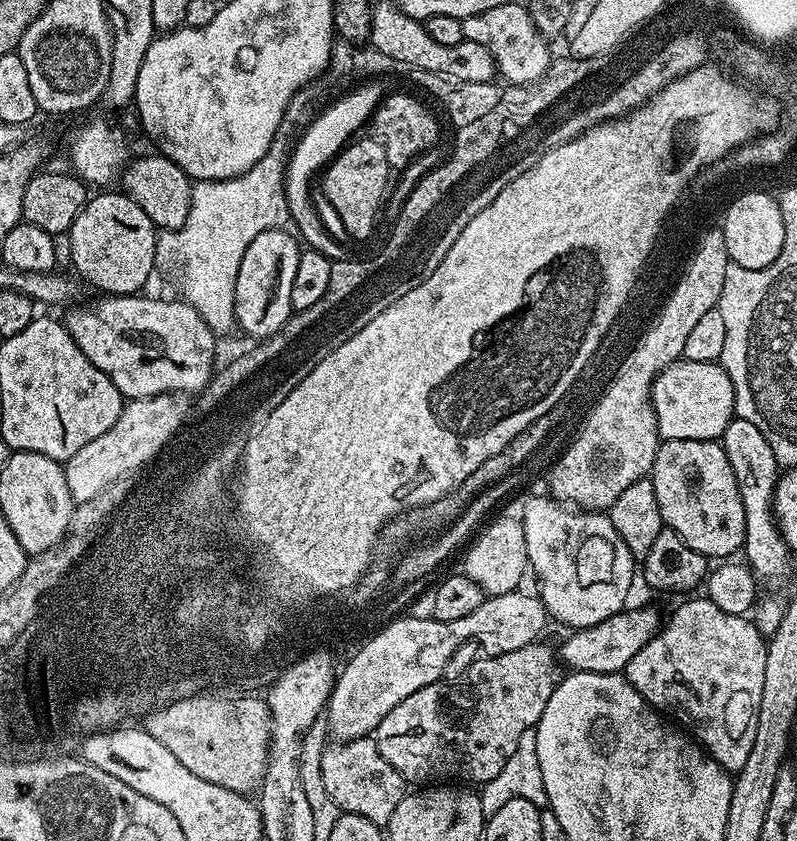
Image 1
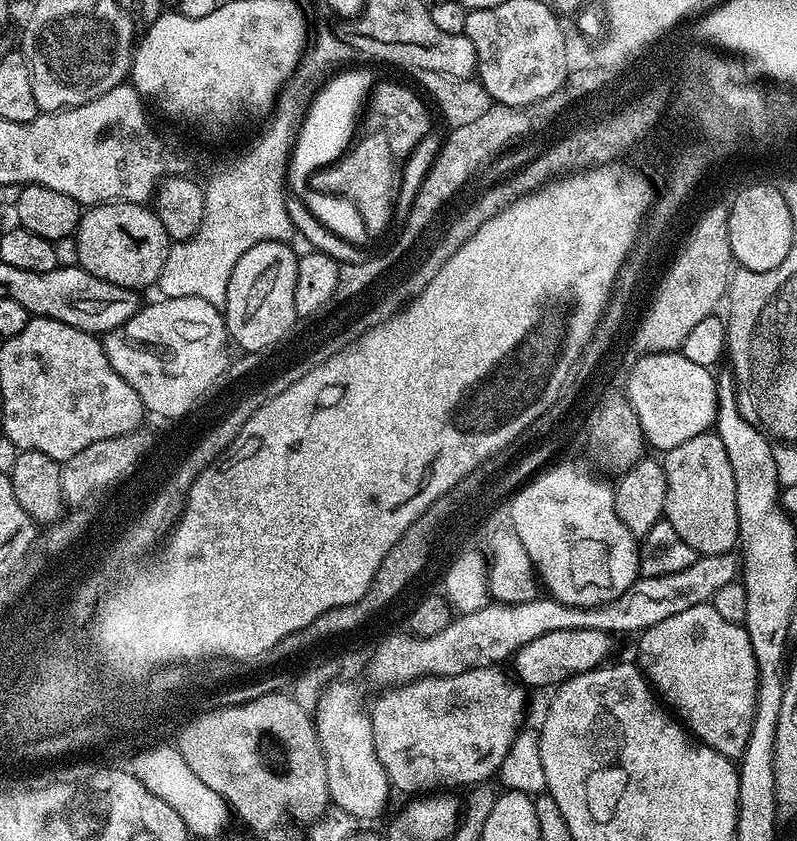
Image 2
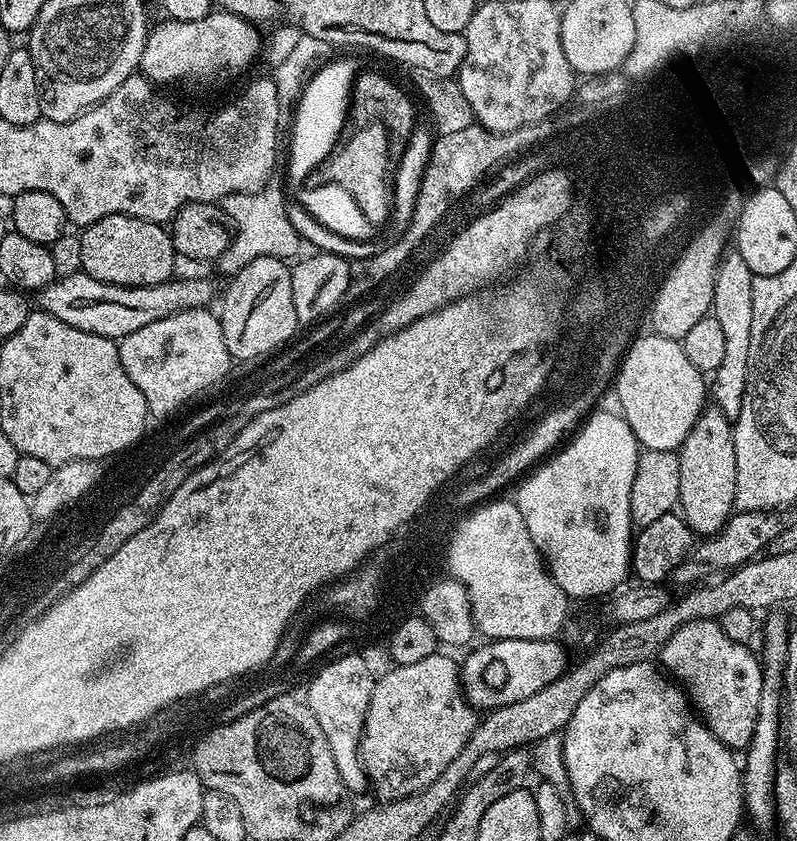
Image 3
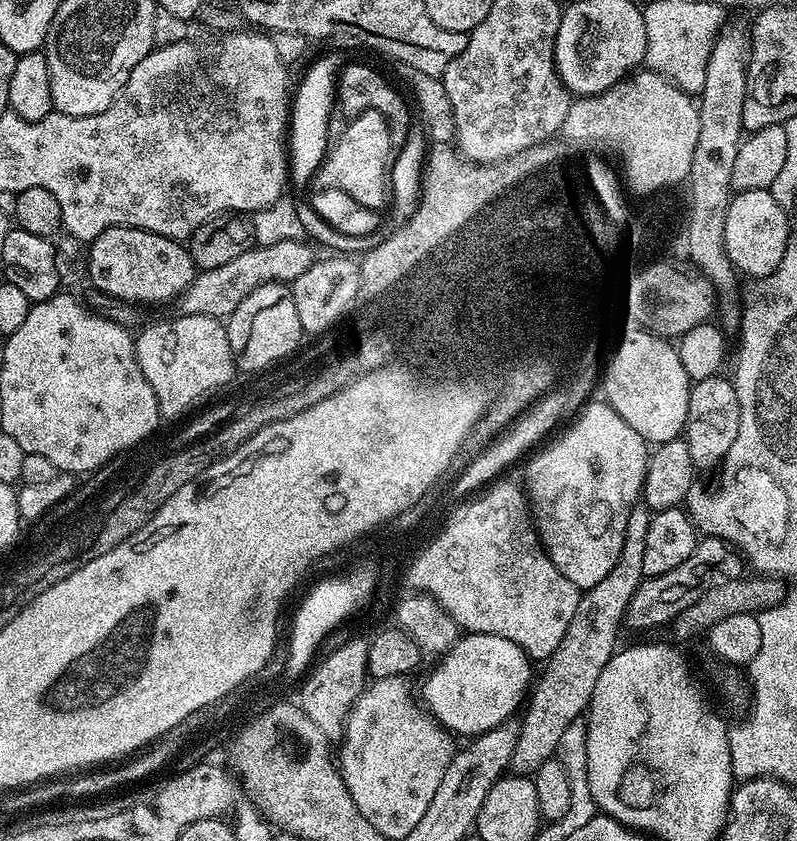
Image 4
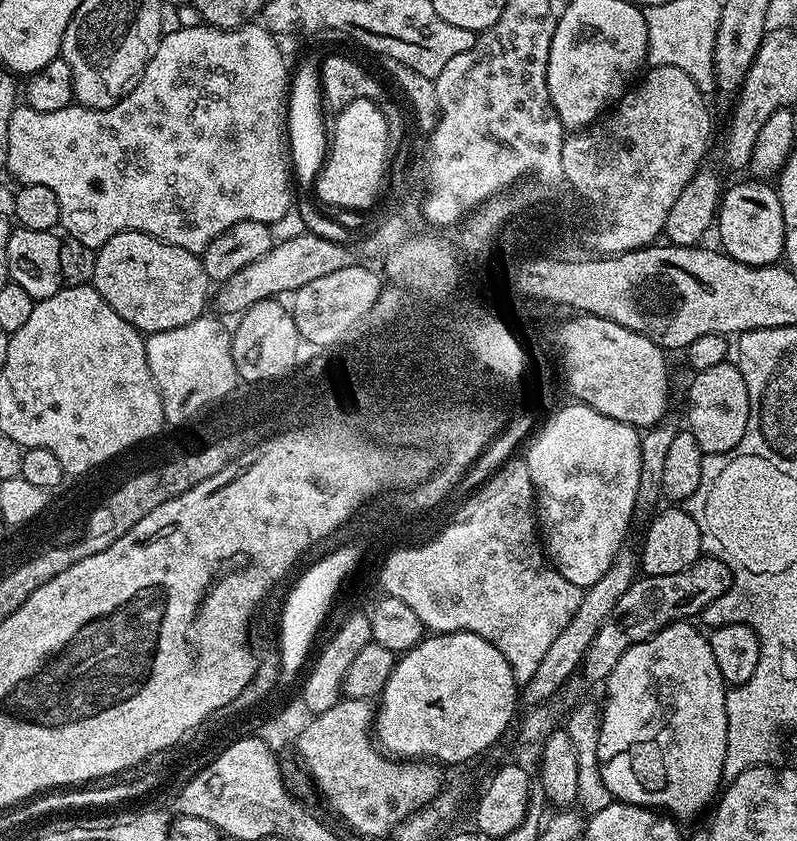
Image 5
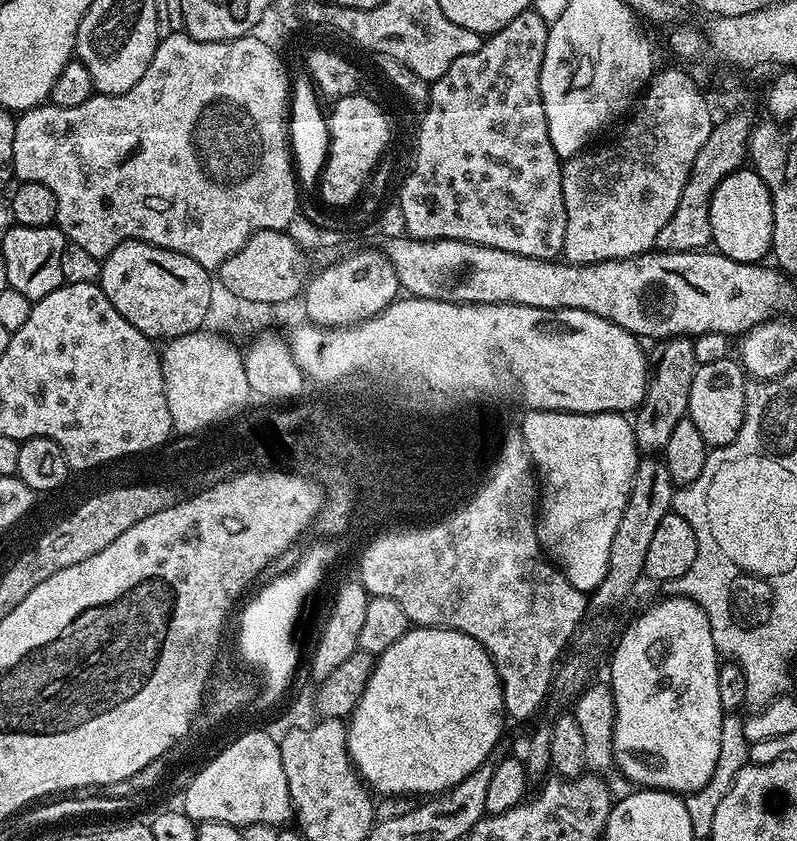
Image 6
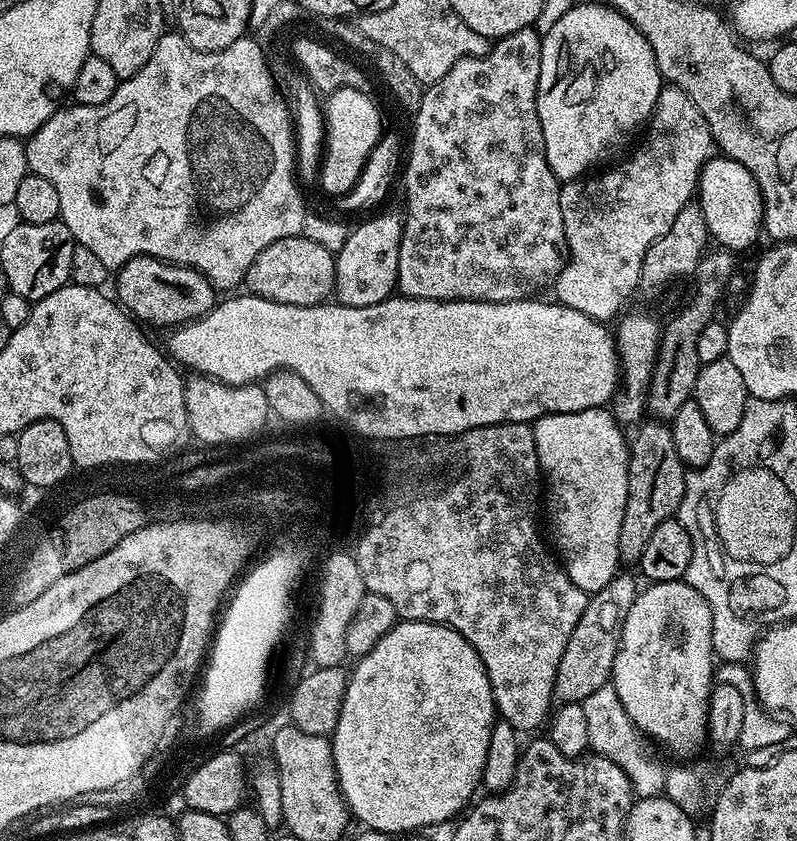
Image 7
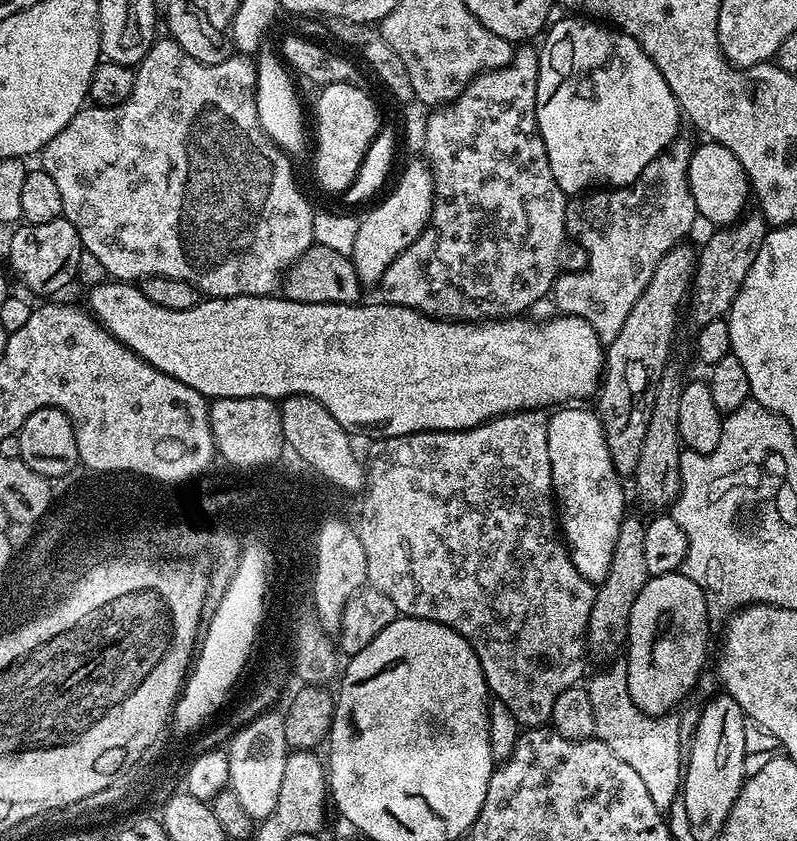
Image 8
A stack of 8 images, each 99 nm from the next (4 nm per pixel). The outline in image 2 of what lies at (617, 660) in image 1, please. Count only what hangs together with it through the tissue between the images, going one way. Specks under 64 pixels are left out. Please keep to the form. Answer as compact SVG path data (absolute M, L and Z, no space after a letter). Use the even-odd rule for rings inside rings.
M564 629L542 634L515 653L515 679L529 689L555 689L566 683L571 676L601 667L611 657L608 655L612 652L612 641L612 633L594 629Z

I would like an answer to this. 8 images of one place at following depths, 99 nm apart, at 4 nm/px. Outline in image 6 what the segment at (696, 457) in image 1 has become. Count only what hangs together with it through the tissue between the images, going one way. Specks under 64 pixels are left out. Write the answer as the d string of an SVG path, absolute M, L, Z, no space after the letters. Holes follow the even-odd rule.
M736 358L706 362L697 367L694 386L690 386L687 419L698 426L698 432L708 443L709 449L721 448L738 438L738 430L742 430L746 414L746 390L749 383L743 364Z

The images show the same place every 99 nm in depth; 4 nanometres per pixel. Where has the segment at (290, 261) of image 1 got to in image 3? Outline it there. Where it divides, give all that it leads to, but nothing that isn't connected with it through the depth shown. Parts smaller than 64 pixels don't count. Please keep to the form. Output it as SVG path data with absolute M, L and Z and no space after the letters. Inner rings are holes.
M265 254L254 258L254 262L242 266L242 270L238 270L227 283L228 289L225 292L223 289L222 292L224 305L218 308L218 315L222 334L226 338L226 350L231 354L233 361L256 362L261 358L267 358L297 335L295 332L296 328L298 329L298 321L292 301L292 269L279 255Z

